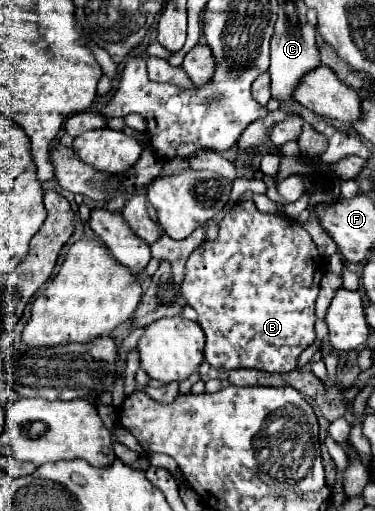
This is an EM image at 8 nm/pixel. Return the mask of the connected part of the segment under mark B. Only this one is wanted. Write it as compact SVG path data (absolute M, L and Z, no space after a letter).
M252 199L242 201L240 205L232 207L226 217L218 223L220 233L214 241L206 241L200 247L196 247L188 261L186 261L186 275L182 281L182 295L186 297L188 305L192 309L196 309L198 313L198 325L202 327L204 335L206 335L206 347L204 347L204 357L206 361L218 369L218 371L232 371L232 369L258 369L258 371L268 371L268 373L288 373L296 367L300 353L314 341L316 333L314 333L314 321L316 321L316 297L318 297L318 287L320 287L320 279L324 273L324 259L318 251L318 247L314 245L312 237L308 235L308 231L294 219L288 217L280 217L280 215L268 215L268 213L260 213L254 205Z

